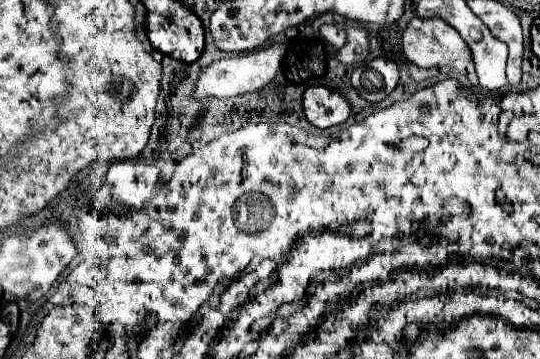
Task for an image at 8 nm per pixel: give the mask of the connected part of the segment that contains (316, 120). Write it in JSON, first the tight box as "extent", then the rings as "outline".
{"extent":[303,85,349,129],"outline":[[[315,85],[303,95],[303,113],[311,125],[327,129],[343,123],[349,117],[349,103],[337,91]]]}

